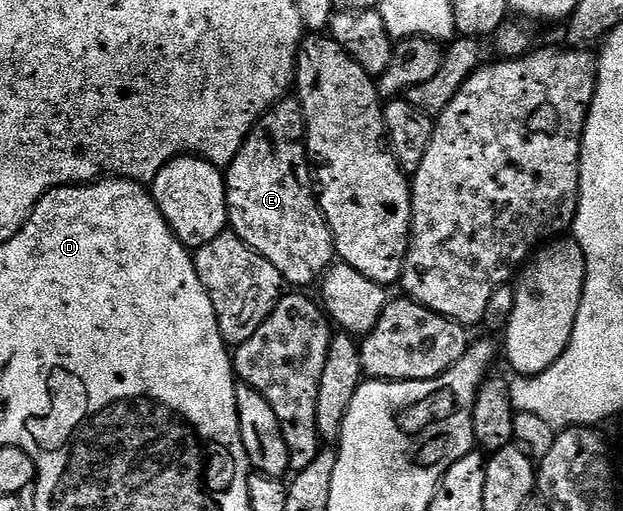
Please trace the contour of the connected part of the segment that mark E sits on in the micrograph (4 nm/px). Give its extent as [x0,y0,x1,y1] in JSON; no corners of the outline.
[225,96,335,288]

